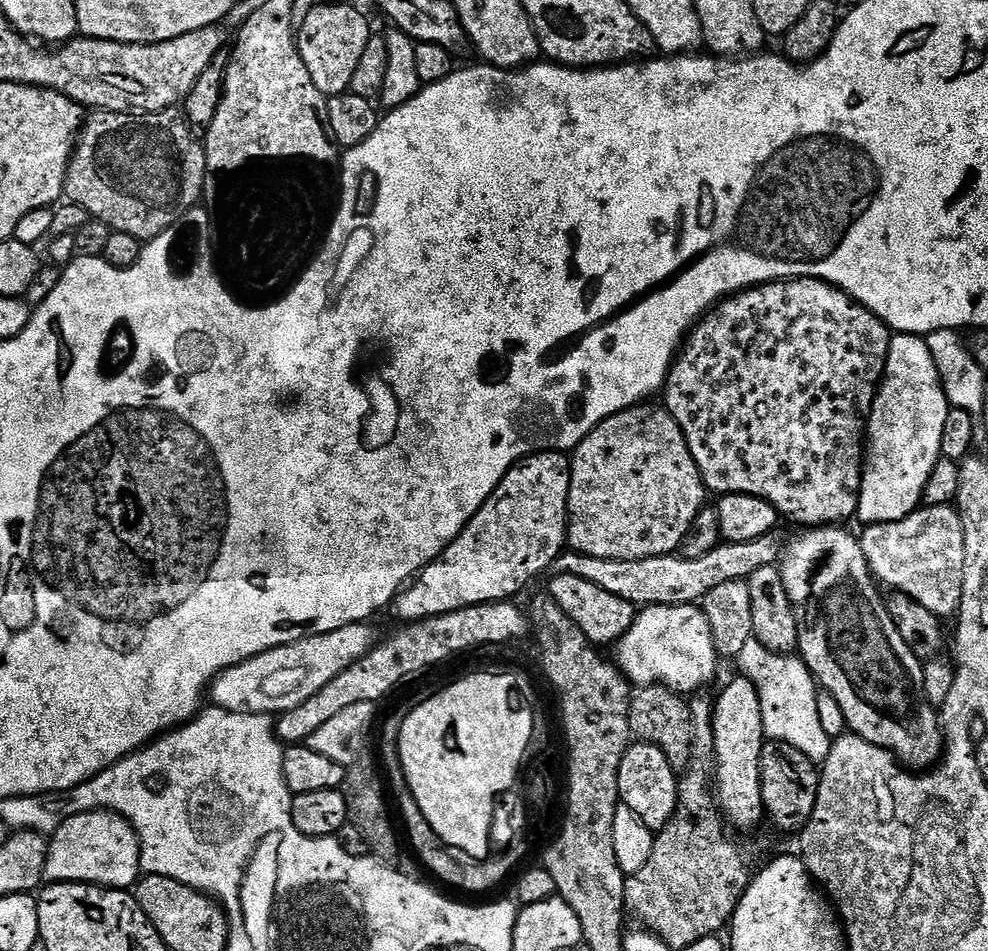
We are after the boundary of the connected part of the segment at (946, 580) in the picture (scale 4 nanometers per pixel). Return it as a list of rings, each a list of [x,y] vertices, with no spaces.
[[[921,506],[916,509],[916,511],[910,513],[906,518],[901,520],[895,520],[889,524],[869,524],[863,529],[864,533],[859,533],[858,539],[862,550],[866,554],[868,559],[868,566],[871,575],[875,577],[881,585],[889,584],[890,587],[896,588],[897,593],[903,594],[910,597],[911,600],[915,600],[916,603],[921,604],[926,610],[933,612],[938,618],[945,618],[944,616],[955,617],[960,611],[960,601],[964,599],[965,594],[965,584],[964,580],[964,568],[966,572],[966,560],[964,564],[964,552],[966,553],[966,529],[964,527],[964,522],[960,518],[959,511],[952,506]]]

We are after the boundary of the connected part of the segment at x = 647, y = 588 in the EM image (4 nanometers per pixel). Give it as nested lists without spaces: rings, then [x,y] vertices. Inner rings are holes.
[[[768,533],[750,543],[723,543],[710,550],[697,560],[686,560],[679,554],[651,556],[641,560],[607,560],[584,556],[581,552],[565,550],[557,556],[551,571],[558,576],[586,578],[586,582],[594,582],[602,586],[602,590],[610,590],[610,594],[618,594],[626,602],[635,604],[637,609],[654,606],[670,606],[678,604],[695,605],[703,601],[705,596],[714,590],[714,586],[722,586],[723,582],[747,580],[762,568],[775,567],[780,560],[778,540],[775,533]]]

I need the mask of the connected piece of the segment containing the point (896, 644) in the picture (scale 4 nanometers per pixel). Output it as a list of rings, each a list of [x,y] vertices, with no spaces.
[[[844,578],[839,582],[833,583],[832,587],[832,600],[826,602],[819,602],[818,608],[824,613],[816,612],[812,616],[812,620],[804,620],[800,624],[800,649],[798,649],[798,655],[813,676],[816,677],[819,687],[823,689],[825,693],[833,696],[838,702],[838,706],[841,707],[842,714],[845,715],[845,722],[847,727],[851,729],[853,733],[860,736],[866,742],[873,744],[876,747],[882,747],[888,752],[892,752],[900,764],[907,766],[912,770],[928,770],[933,767],[941,759],[942,745],[944,742],[944,736],[942,738],[942,720],[939,716],[936,717],[937,709],[932,706],[922,705],[922,693],[912,692],[912,680],[916,680],[916,667],[922,663],[921,657],[917,653],[913,652],[912,645],[906,642],[906,638],[902,638],[902,634],[899,633],[899,626],[893,620],[891,612],[888,610],[885,597],[880,597],[881,589],[878,587],[877,581],[872,578]]]

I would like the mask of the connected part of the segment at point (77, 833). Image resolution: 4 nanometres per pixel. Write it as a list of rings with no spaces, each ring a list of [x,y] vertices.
[[[83,812],[72,816],[57,832],[51,833],[44,867],[49,881],[128,890],[137,883],[141,872],[140,840],[132,823],[115,812]]]

